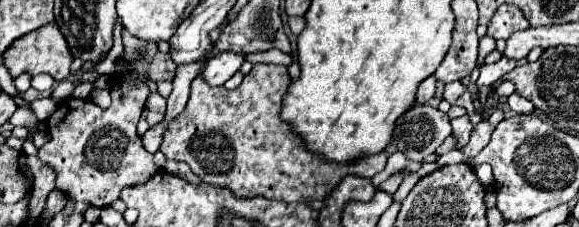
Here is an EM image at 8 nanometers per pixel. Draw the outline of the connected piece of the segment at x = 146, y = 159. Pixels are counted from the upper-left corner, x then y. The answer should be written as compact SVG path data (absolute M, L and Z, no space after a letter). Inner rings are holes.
M123 29L125 55L119 61L119 75L111 81L111 97L113 103L109 109L97 117L97 105L87 99L67 99L57 111L47 119L51 139L45 143L37 157L49 163L57 173L57 189L69 195L73 201L85 201L93 207L109 207L119 199L123 187L141 185L151 179L159 169L153 163L153 155L145 151L141 145L141 137L137 137L137 123L141 119L145 99L149 95L145 65L157 53L155 43L145 43ZM133 79L141 79L139 87L131 87ZM97 125L97 129L95 129ZM87 149L87 161L85 161Z

